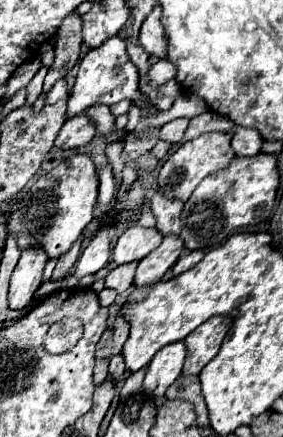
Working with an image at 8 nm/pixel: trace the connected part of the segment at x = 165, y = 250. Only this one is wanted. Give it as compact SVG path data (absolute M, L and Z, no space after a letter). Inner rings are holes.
M165 237L157 249L153 249L147 257L143 257L139 261L133 285L149 287L149 285L161 281L161 277L177 261L181 251L183 251L183 241L179 237Z

